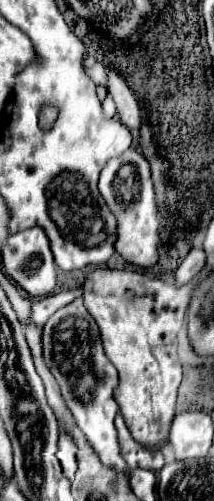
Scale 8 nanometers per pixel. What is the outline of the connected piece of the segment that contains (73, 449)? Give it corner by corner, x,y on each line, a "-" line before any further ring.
60,430
58,434
58,460
62,464
62,470
64,470
64,476
68,480
74,480
74,472
78,468
76,464
76,452
78,452
78,446
74,442
74,438
70,438
70,434
66,434
66,430

